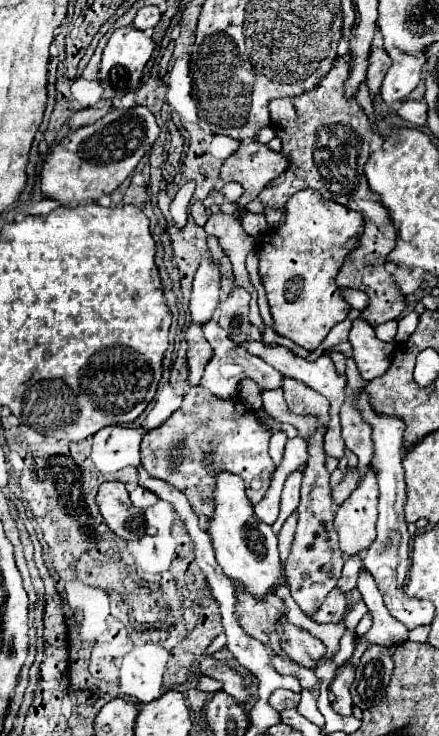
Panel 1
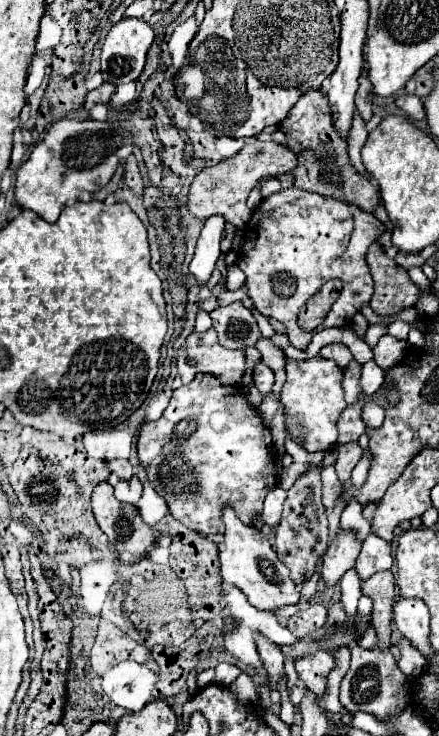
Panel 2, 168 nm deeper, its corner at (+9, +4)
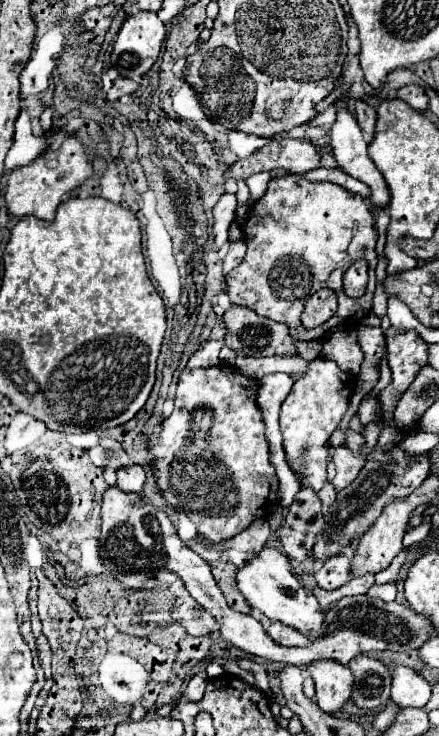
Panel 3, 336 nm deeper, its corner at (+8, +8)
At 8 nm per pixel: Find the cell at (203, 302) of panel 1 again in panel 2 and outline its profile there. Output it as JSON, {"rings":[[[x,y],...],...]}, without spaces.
{"rings":[[[221,214],[209,216],[205,220],[205,226],[201,230],[197,248],[195,248],[195,256],[189,264],[191,274],[199,280],[199,282],[207,282],[211,278],[211,272],[215,270],[217,258],[219,258],[219,242],[221,242],[221,234],[225,230],[225,218]]]}

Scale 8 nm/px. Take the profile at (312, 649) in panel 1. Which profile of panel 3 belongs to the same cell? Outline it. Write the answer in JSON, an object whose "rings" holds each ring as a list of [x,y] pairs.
{"rings":[[[318,660],[306,666],[304,672],[314,680],[320,710],[336,712],[350,698],[354,676],[348,666],[334,660]]]}

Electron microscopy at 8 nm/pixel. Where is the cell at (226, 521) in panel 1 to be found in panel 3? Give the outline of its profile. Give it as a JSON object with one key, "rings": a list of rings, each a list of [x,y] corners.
{"rings":[[[264,546],[260,552],[252,554],[252,558],[246,560],[244,566],[238,568],[236,584],[242,596],[246,598],[246,602],[258,608],[270,620],[280,620],[288,626],[294,626],[296,630],[308,634],[310,638],[318,638],[322,634],[324,614],[320,610],[318,600],[306,586],[298,582],[298,578],[292,574],[290,560],[286,558],[286,554],[278,552],[276,548]]]}

